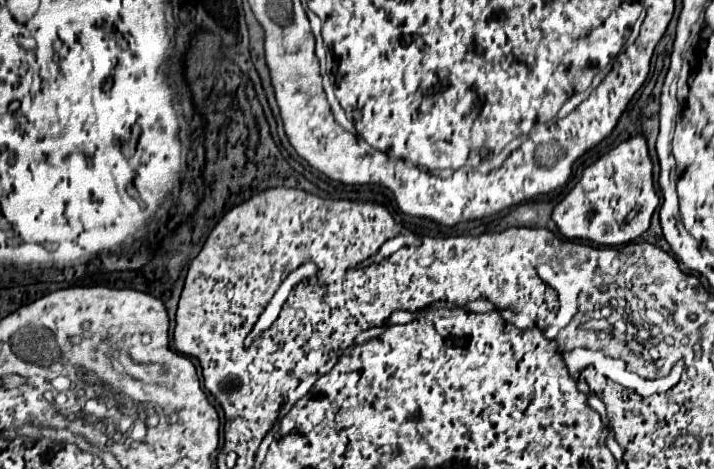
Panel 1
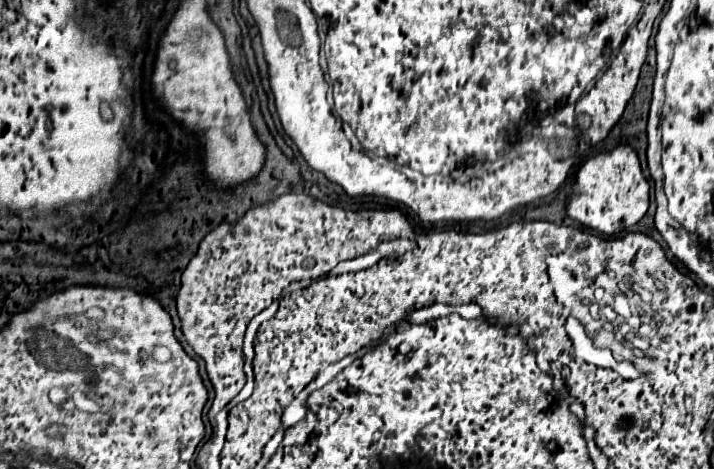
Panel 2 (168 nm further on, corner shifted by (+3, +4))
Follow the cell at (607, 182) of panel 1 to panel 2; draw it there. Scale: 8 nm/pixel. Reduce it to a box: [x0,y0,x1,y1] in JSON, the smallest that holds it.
[567,145,649,235]

